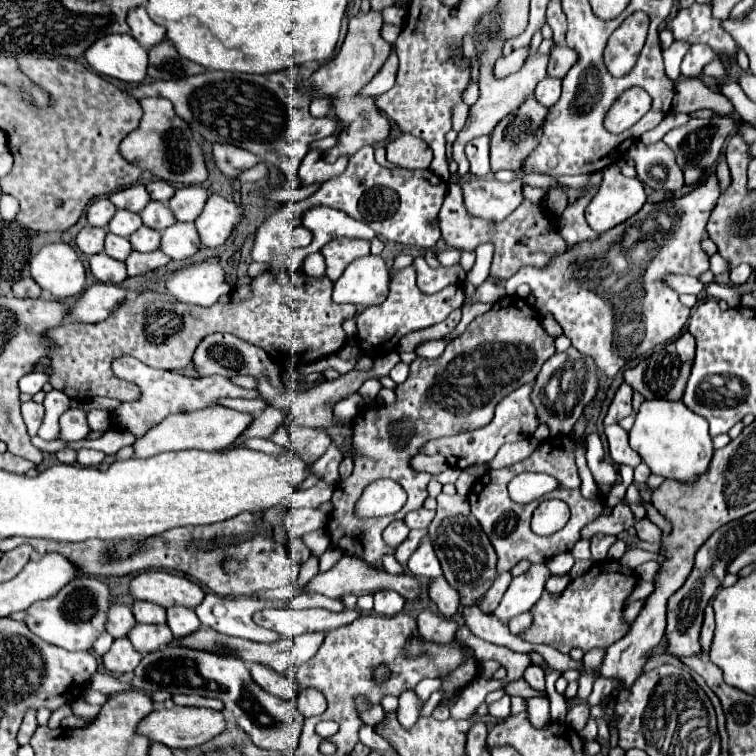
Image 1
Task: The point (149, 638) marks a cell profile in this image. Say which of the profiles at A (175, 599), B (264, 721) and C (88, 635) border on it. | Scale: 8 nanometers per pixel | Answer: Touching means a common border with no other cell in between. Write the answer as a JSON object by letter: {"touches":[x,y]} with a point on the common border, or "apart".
{"A":"apart","B":{"touches":[156,649]},"C":"apart"}

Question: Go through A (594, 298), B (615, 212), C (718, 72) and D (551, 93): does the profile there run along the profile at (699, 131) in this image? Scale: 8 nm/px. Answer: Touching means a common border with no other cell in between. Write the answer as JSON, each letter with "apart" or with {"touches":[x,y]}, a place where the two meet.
{"A":{"touches":[704,175]},"B":"apart","C":"apart","D":"apart"}

